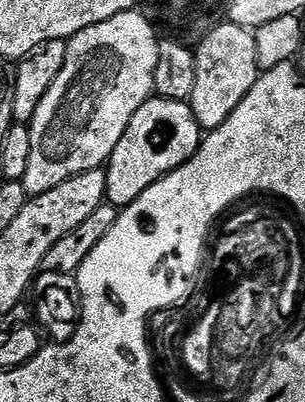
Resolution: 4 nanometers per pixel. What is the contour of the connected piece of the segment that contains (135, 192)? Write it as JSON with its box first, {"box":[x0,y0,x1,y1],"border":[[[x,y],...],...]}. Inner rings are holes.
{"box":[104,96,203,207],"border":[[[152,96],[135,111],[123,139],[115,147],[104,166],[107,187],[105,199],[110,205],[124,207],[139,199],[147,187],[162,181],[168,173],[187,163],[201,146],[203,130],[195,119],[188,101],[172,101],[166,97]]]}

